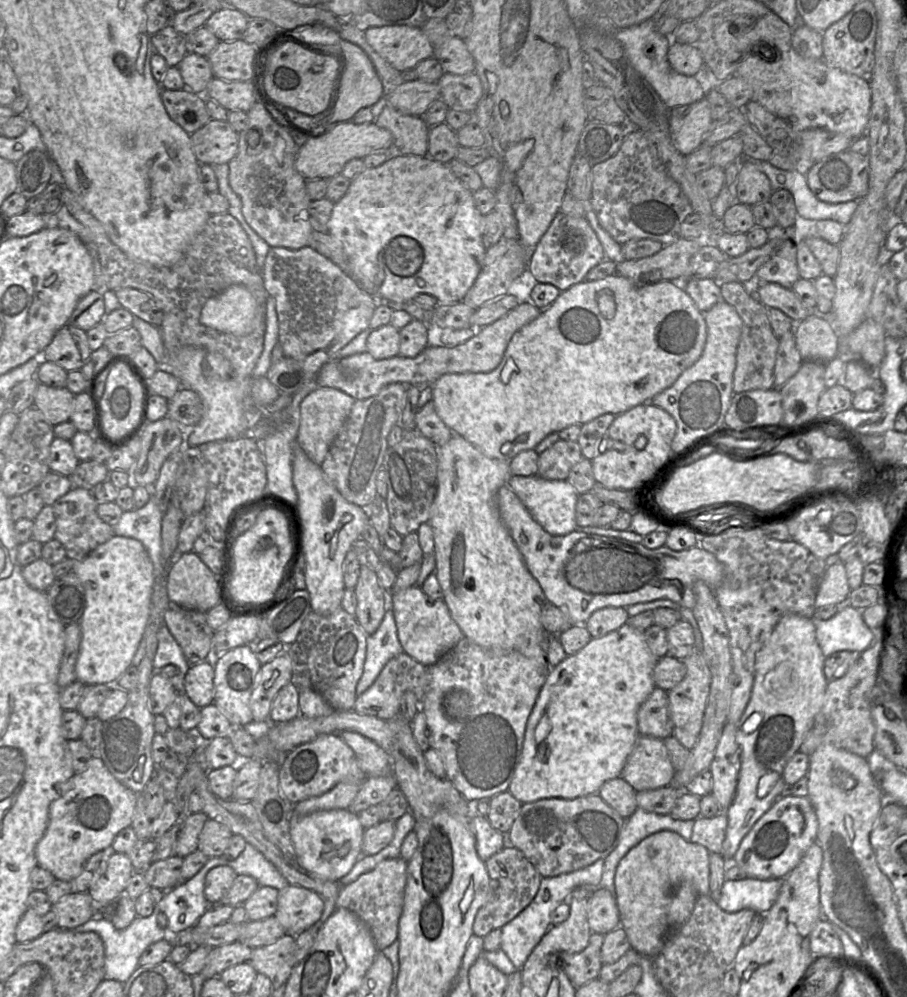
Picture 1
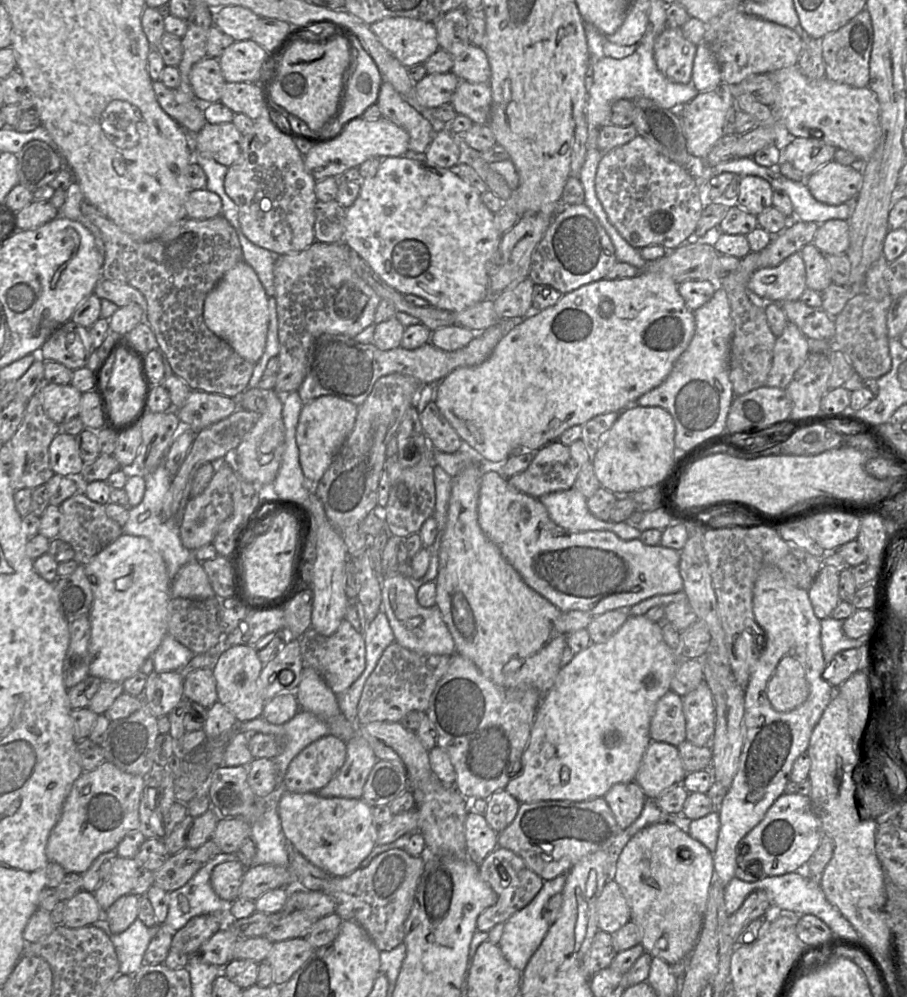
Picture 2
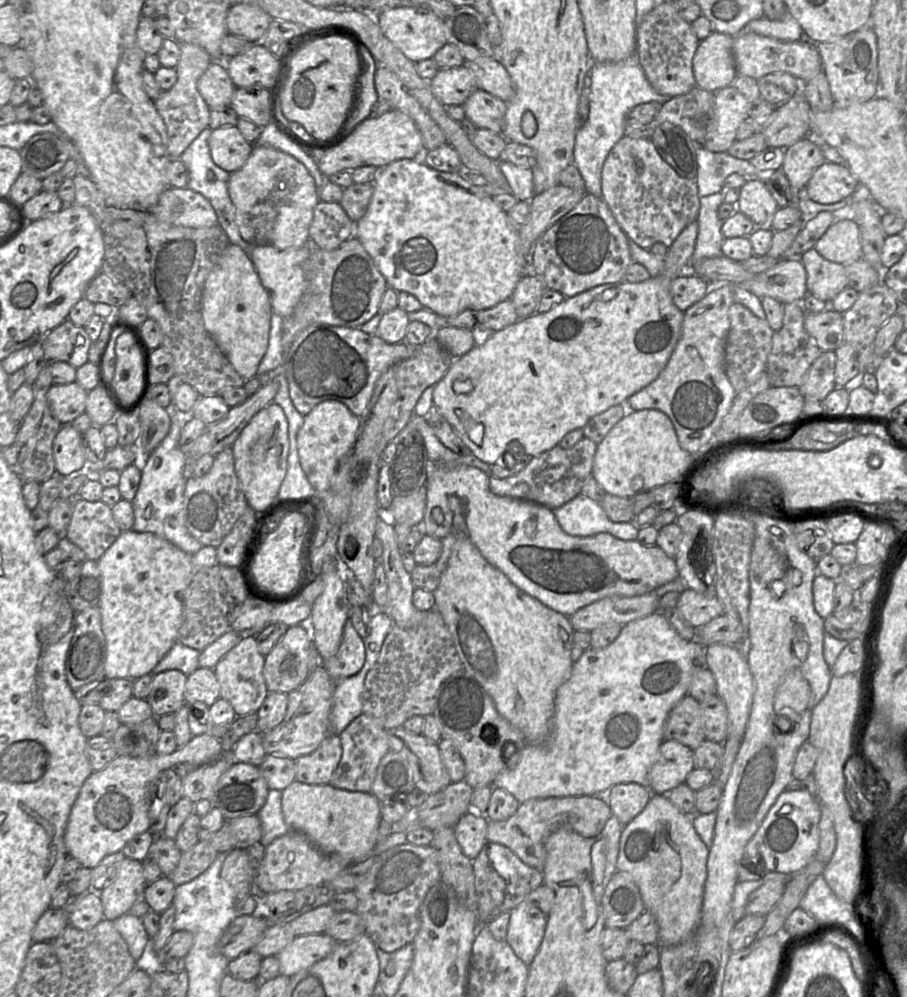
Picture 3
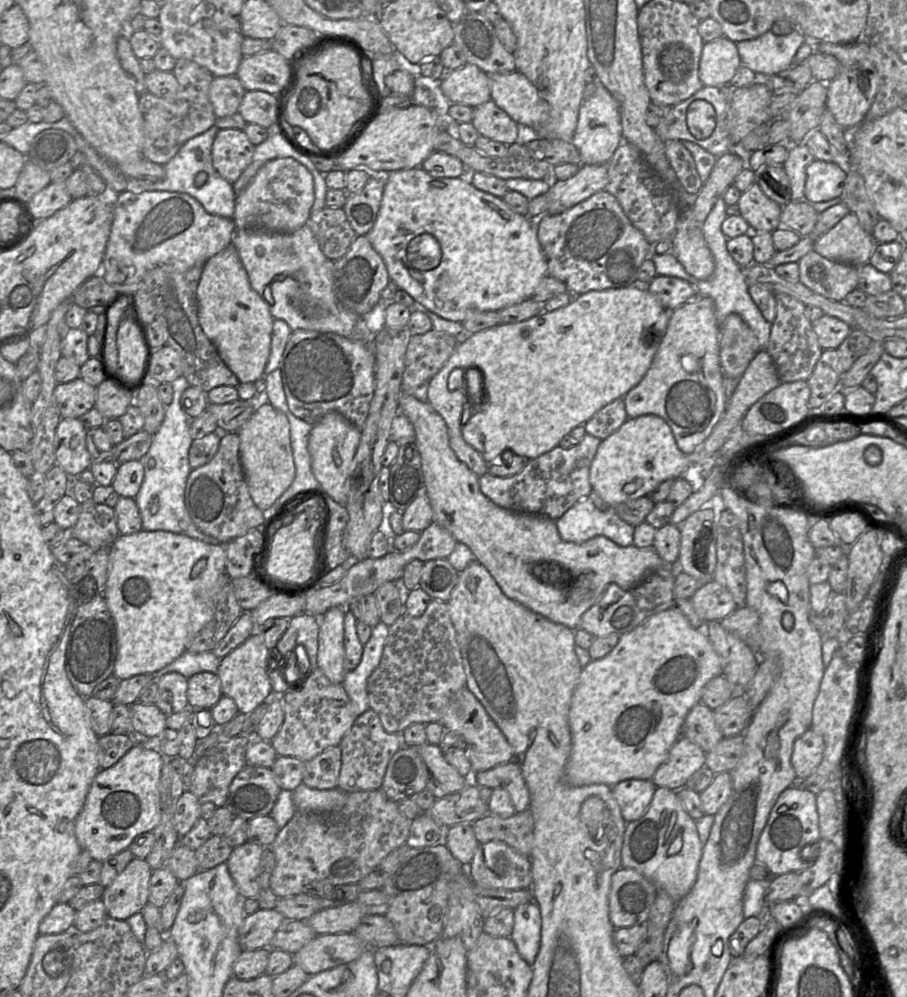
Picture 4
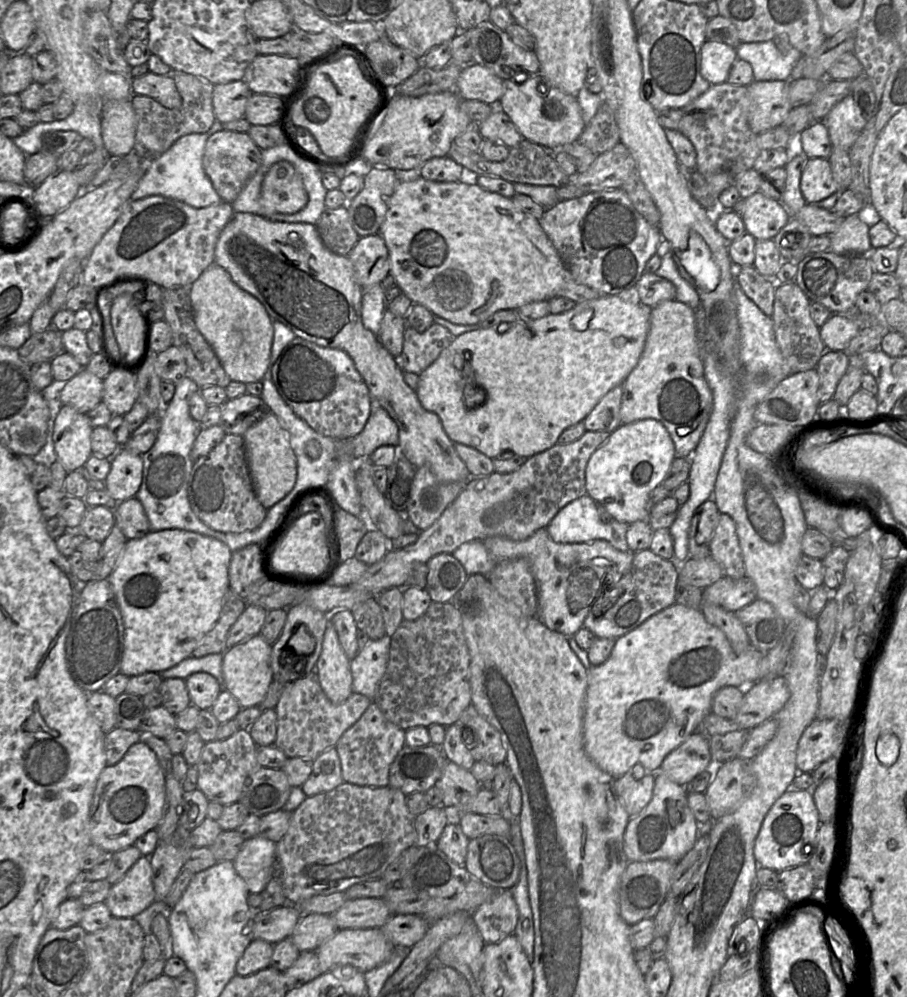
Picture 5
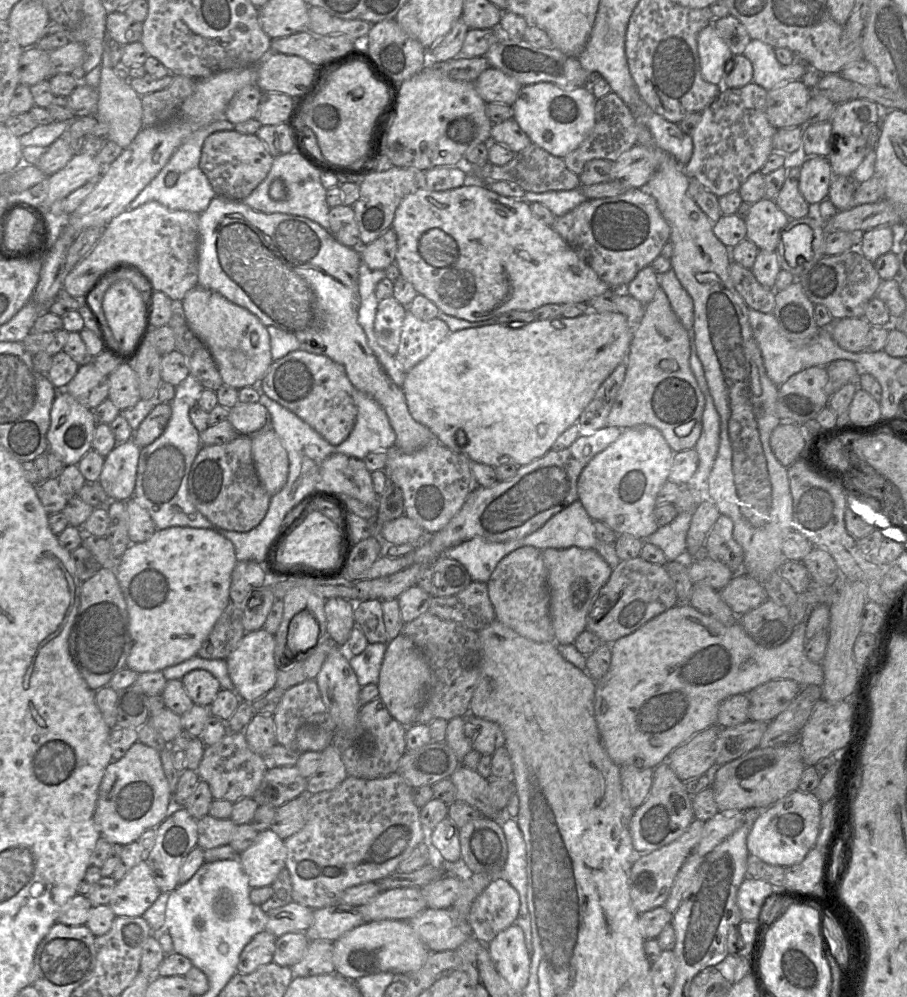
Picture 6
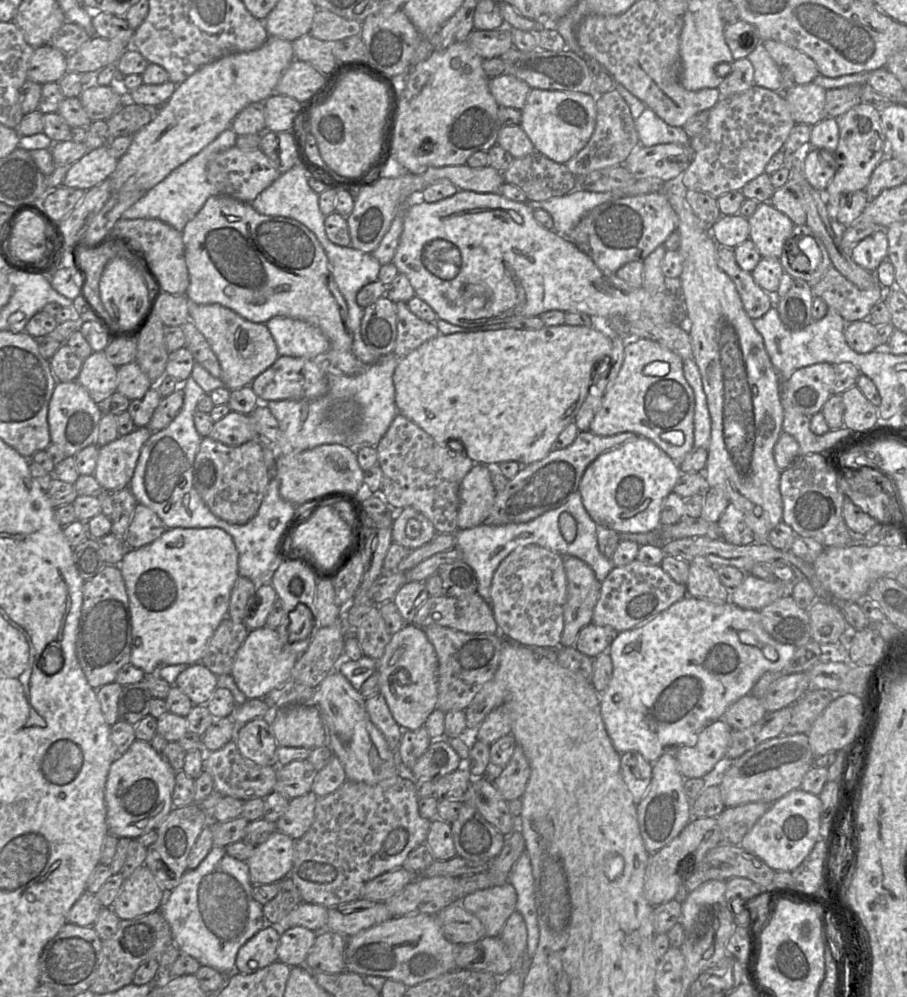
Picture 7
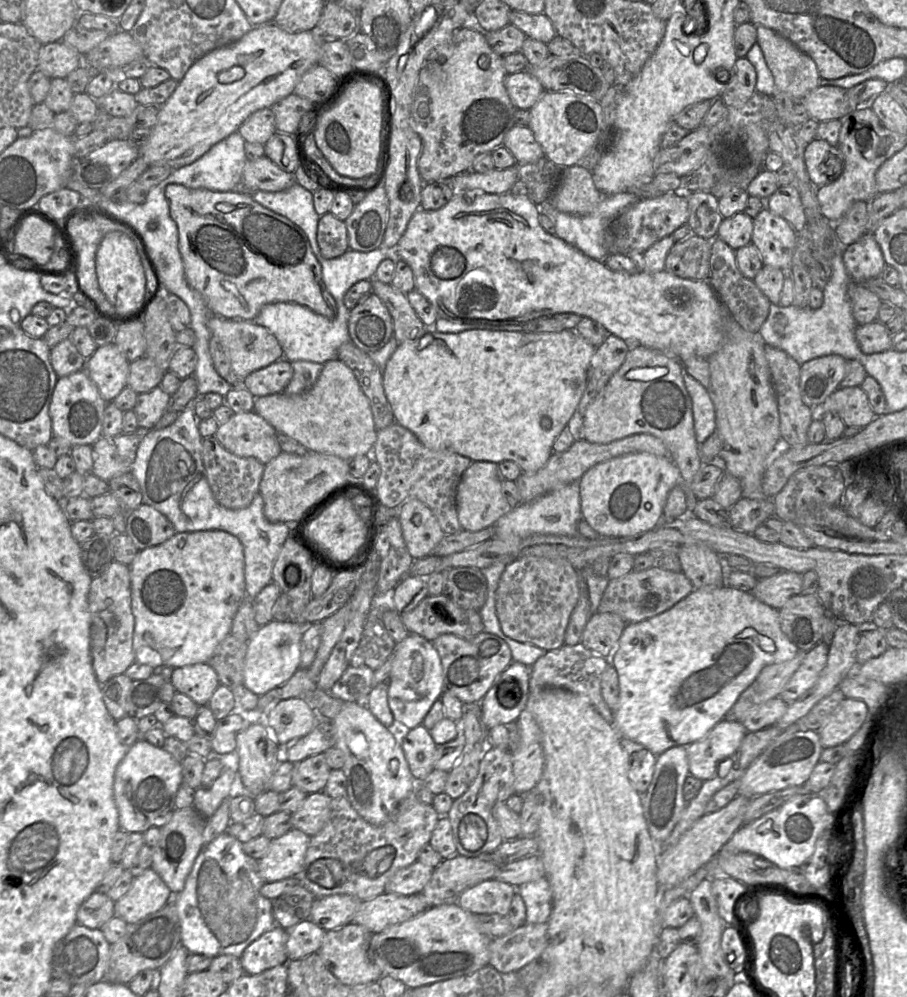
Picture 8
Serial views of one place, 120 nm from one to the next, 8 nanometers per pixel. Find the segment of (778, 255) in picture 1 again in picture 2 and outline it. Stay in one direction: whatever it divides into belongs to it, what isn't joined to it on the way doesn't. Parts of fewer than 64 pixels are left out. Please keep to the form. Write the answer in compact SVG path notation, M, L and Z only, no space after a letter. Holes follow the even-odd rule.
M800 252L791 254L775 267L754 271L747 288L767 302L799 300L807 288L805 265Z

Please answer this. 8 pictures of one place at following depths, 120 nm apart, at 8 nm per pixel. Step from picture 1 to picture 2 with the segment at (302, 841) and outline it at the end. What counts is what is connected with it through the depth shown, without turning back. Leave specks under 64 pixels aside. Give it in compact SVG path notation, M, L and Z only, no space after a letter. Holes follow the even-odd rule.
M281 790L278 814L282 830L289 844L311 864L334 877L345 877L358 869L362 861L376 845L378 827L372 815L372 807L360 799L321 797L316 792L292 793Z

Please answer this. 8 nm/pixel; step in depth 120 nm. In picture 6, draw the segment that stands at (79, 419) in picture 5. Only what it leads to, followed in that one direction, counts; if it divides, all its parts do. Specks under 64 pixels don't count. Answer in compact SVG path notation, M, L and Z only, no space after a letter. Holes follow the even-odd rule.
M59 390L50 412L48 451L58 455L66 465L77 465L83 455L92 449L95 427L92 409L81 404L67 391Z

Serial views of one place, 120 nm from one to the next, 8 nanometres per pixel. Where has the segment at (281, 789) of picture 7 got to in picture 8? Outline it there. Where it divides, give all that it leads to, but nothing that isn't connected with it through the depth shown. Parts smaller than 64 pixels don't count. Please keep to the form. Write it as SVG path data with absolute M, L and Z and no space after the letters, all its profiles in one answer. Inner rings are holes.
M324 752L307 757L295 763L292 772L292 786L307 794L322 791L331 770Z

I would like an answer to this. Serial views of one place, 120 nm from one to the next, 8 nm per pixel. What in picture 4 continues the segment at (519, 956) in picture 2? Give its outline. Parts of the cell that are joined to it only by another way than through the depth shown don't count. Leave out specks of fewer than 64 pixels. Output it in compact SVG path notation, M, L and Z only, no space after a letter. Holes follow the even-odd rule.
M534 901L518 905L513 909L514 925L510 938L521 957L532 967L541 942L541 914Z

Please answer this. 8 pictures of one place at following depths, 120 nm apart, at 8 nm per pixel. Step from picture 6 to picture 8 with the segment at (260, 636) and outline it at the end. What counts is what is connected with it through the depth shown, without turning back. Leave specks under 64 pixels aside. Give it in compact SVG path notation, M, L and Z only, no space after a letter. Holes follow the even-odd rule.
M272 620L259 627L248 641L243 685L258 696L284 684L300 666L300 643L308 624Z

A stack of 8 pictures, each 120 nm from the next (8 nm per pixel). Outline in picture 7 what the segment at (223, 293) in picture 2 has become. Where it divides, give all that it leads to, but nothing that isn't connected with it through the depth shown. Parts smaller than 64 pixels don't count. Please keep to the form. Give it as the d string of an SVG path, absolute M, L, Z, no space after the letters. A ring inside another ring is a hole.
M190 302L190 320L204 335L221 366L221 380L229 390L249 386L280 356L264 323L254 323L220 304L197 305Z

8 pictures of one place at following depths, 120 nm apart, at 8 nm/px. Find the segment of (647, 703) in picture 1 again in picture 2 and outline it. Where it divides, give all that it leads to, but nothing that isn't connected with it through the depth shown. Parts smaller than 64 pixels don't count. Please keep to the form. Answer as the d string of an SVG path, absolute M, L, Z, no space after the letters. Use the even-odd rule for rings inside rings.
M669 690L657 702L650 722L651 741L661 741L678 746L686 740L686 723L682 697Z

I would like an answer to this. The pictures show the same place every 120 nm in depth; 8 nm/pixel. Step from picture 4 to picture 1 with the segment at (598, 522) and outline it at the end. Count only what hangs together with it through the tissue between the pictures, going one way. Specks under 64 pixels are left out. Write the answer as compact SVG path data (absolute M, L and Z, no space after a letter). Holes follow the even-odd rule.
M512 475L508 485L530 512L534 520L553 536L562 536L571 532L584 532L634 543L641 543L643 540L641 535L629 530L620 531L611 527L579 526L576 522L576 504L579 493L567 480L546 480L537 475Z

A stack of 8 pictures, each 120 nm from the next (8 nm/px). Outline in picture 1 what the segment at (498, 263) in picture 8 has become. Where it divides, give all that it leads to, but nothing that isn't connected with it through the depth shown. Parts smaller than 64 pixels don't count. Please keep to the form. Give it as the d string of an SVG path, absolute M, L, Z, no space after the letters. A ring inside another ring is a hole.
M391 150L388 160L377 167L365 168L350 181L347 192L334 203L328 222L328 233L342 243L350 265L350 272L346 274L378 303L395 306L413 301L416 295L425 293L435 297L438 304L452 305L463 300L484 266L487 249L483 243L483 220L484 215L475 206L473 192L452 173L447 164L433 160L428 156L402 155Z

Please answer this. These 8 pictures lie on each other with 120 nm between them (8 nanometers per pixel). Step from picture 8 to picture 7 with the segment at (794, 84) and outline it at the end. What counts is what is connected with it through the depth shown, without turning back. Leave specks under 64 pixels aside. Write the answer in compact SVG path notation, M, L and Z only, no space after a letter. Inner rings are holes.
M776 40L762 42L777 65L779 67L785 66L792 72L795 84L812 83L815 77L820 74L815 61L802 51Z

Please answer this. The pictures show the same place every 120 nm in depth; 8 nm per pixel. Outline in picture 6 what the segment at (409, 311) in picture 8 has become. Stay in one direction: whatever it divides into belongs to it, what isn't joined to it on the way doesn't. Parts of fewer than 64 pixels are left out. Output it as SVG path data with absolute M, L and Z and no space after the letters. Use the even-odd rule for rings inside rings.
M406 311L395 356L404 369L409 371L425 359L450 333L447 324L442 320L435 318L425 322Z

